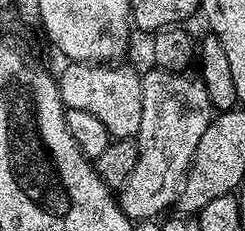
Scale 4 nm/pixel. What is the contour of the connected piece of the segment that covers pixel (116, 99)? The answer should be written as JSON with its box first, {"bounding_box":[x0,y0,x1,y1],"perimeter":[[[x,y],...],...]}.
{"bounding_box":[58,63,142,139],"perimeter":[[[73,63],[58,71],[60,84],[60,96],[68,111],[81,111],[91,113],[98,117],[102,125],[112,134],[113,139],[135,139],[138,133],[138,125],[142,125],[142,85],[140,84],[141,72],[132,67],[120,67],[124,65],[109,65],[107,63]]]}

